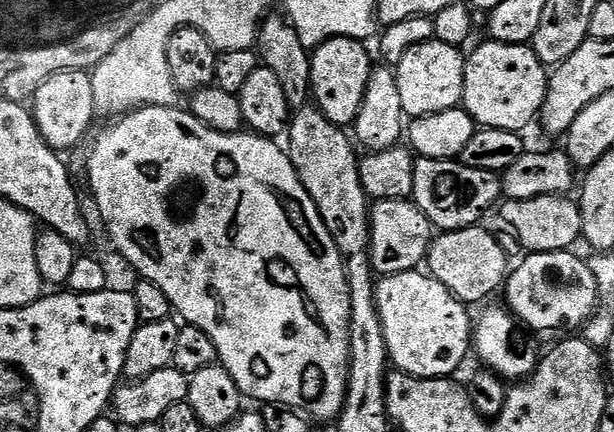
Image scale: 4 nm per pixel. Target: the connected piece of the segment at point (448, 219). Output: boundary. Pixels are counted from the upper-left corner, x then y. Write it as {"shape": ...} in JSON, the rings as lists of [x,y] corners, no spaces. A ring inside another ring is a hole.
{"shape":[[[418,157],[414,162],[414,178],[412,179],[414,196],[412,198],[418,210],[427,217],[435,230],[451,233],[457,229],[472,229],[490,208],[499,204],[502,197],[502,178],[499,174],[488,171],[476,171],[476,167],[464,167],[461,160],[437,161],[427,157]]]}

